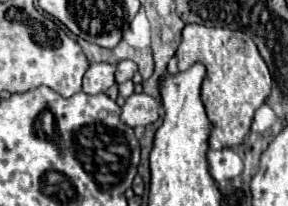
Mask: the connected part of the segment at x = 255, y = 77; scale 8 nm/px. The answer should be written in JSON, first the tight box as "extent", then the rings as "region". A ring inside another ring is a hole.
{"extent":[176,23,272,149],"region":[[[190,23],[182,31],[176,59],[178,71],[186,71],[196,63],[202,63],[206,67],[206,77],[202,81],[202,103],[212,123],[208,145],[212,149],[240,145],[250,133],[254,111],[266,101],[272,85],[272,75],[264,59],[260,57],[254,41],[242,31]]]}

